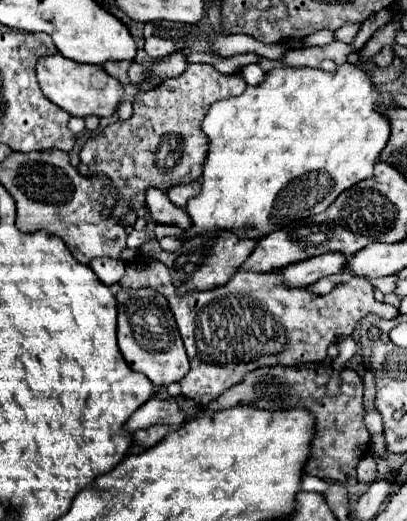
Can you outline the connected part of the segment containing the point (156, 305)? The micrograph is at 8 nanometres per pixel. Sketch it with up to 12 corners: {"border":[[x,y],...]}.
{"border":[[119,290],[125,362],[155,386],[179,382],[189,360],[167,298]]}

